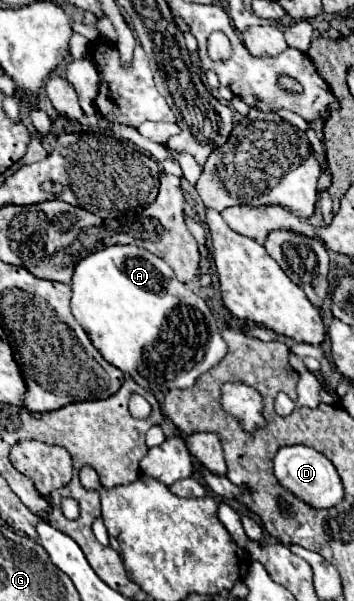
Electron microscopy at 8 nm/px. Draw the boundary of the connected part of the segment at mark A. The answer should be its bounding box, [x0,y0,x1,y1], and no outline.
[70,245,228,399]

